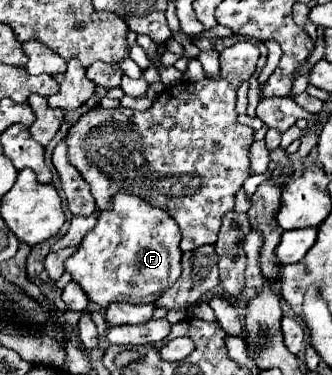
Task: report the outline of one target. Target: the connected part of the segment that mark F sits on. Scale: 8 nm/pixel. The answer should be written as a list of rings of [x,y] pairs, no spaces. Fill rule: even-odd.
[[[119,193],[113,209],[99,213],[97,225],[85,235],[79,249],[65,261],[65,271],[81,285],[87,297],[101,309],[115,301],[155,303],[181,275],[181,233],[177,223],[141,197]]]

